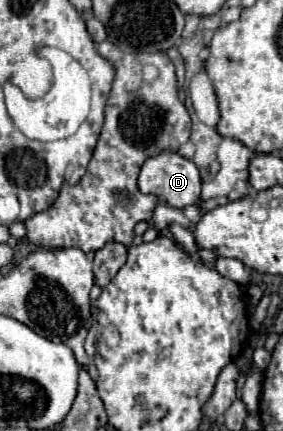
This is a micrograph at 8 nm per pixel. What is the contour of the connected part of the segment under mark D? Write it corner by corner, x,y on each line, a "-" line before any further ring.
161,151
155,157
149,157
139,173
137,185
143,193
151,193
151,195
161,195
161,199
177,209
183,209
187,205
199,203
201,201
201,177
199,177
199,169
191,159
185,159
179,153
173,151

